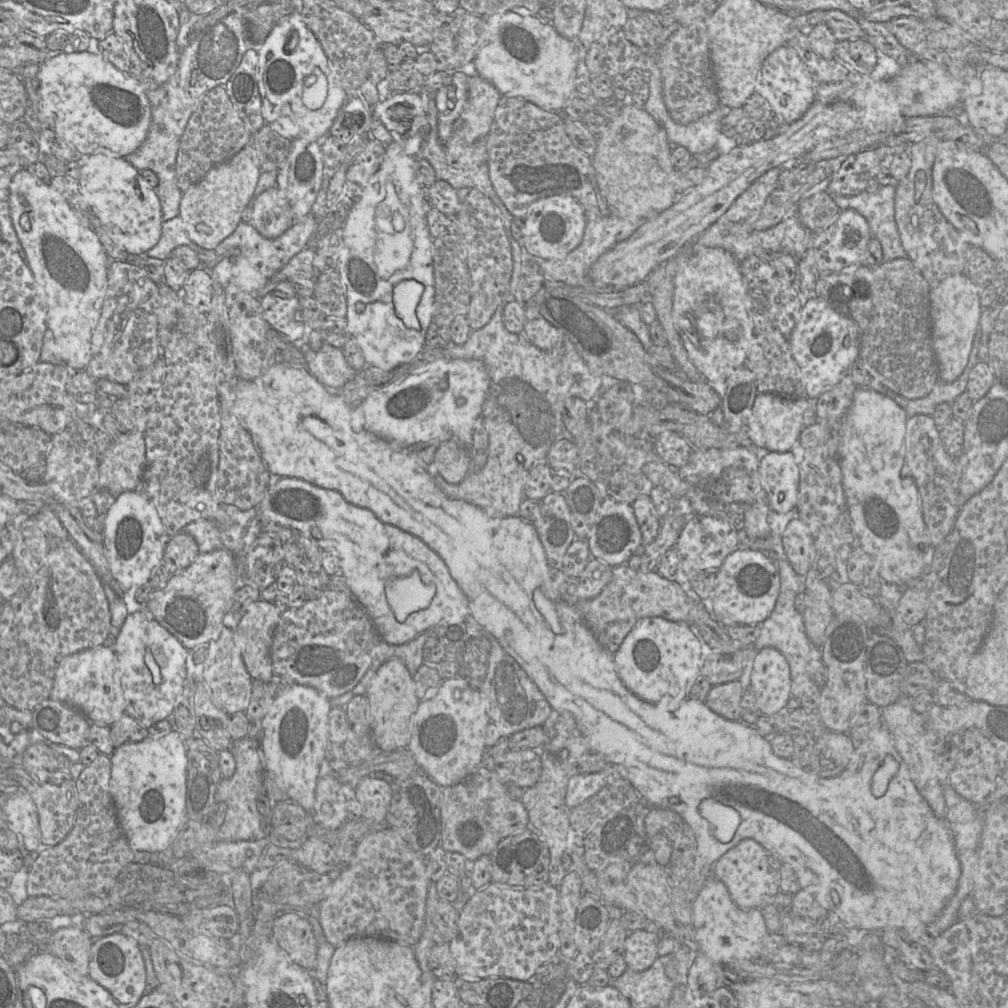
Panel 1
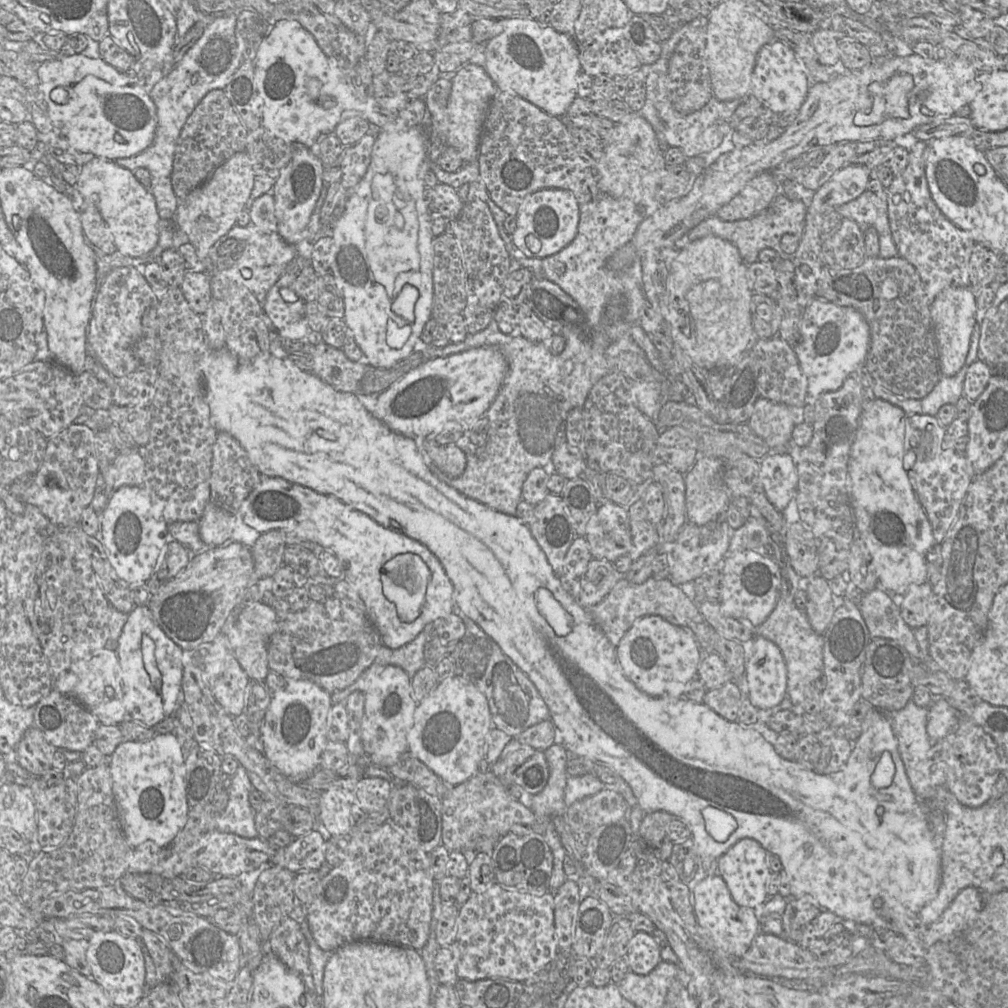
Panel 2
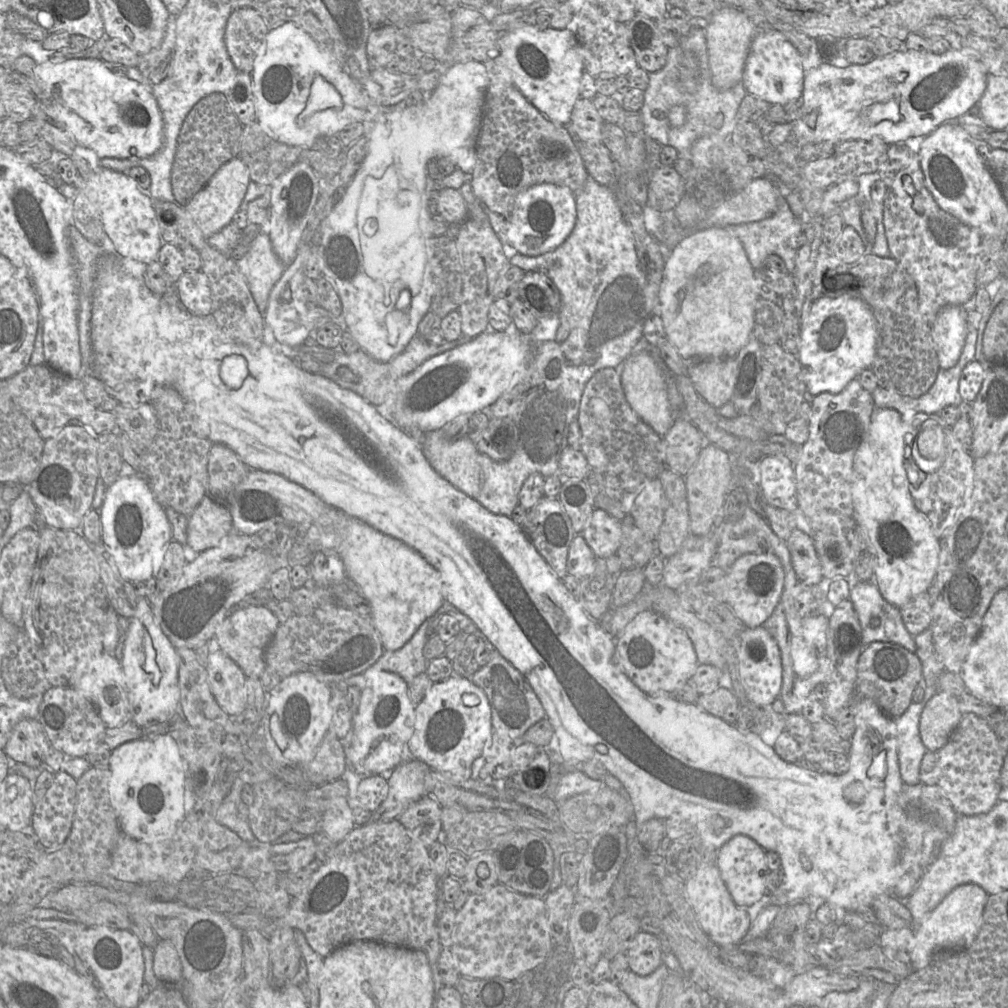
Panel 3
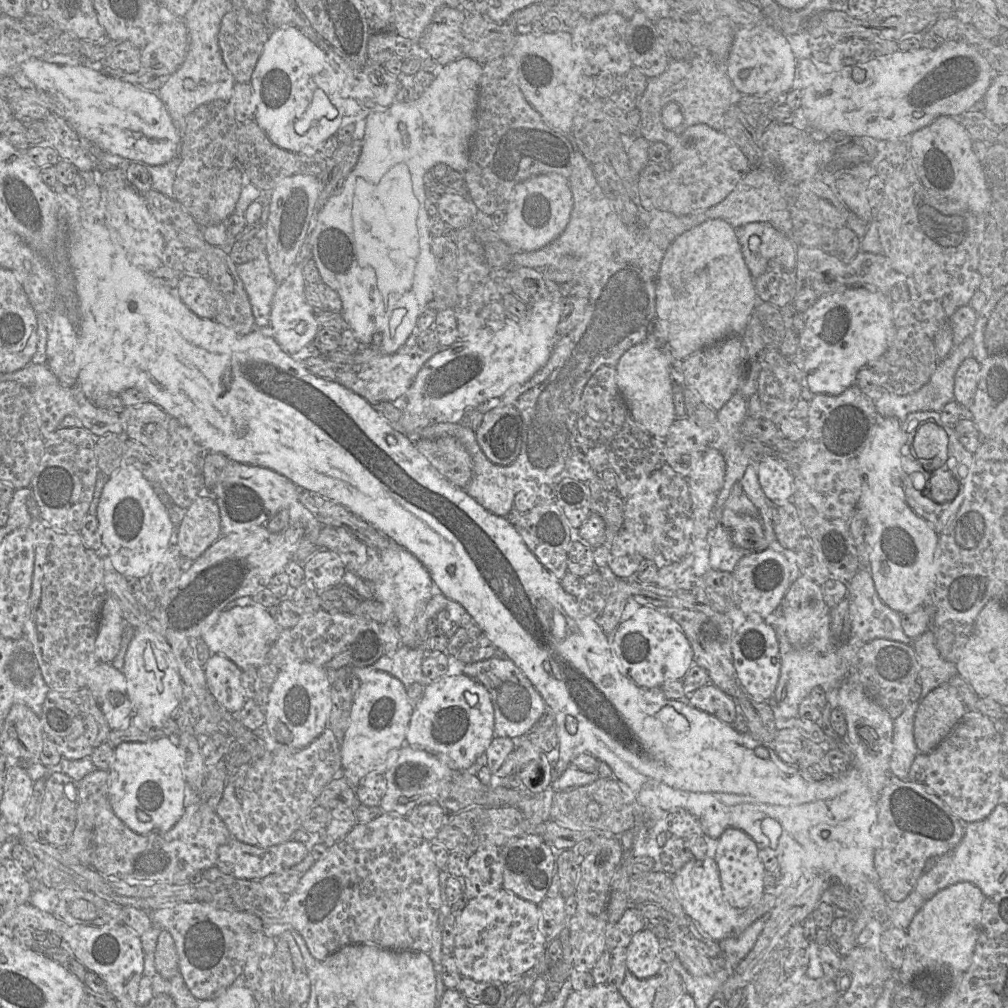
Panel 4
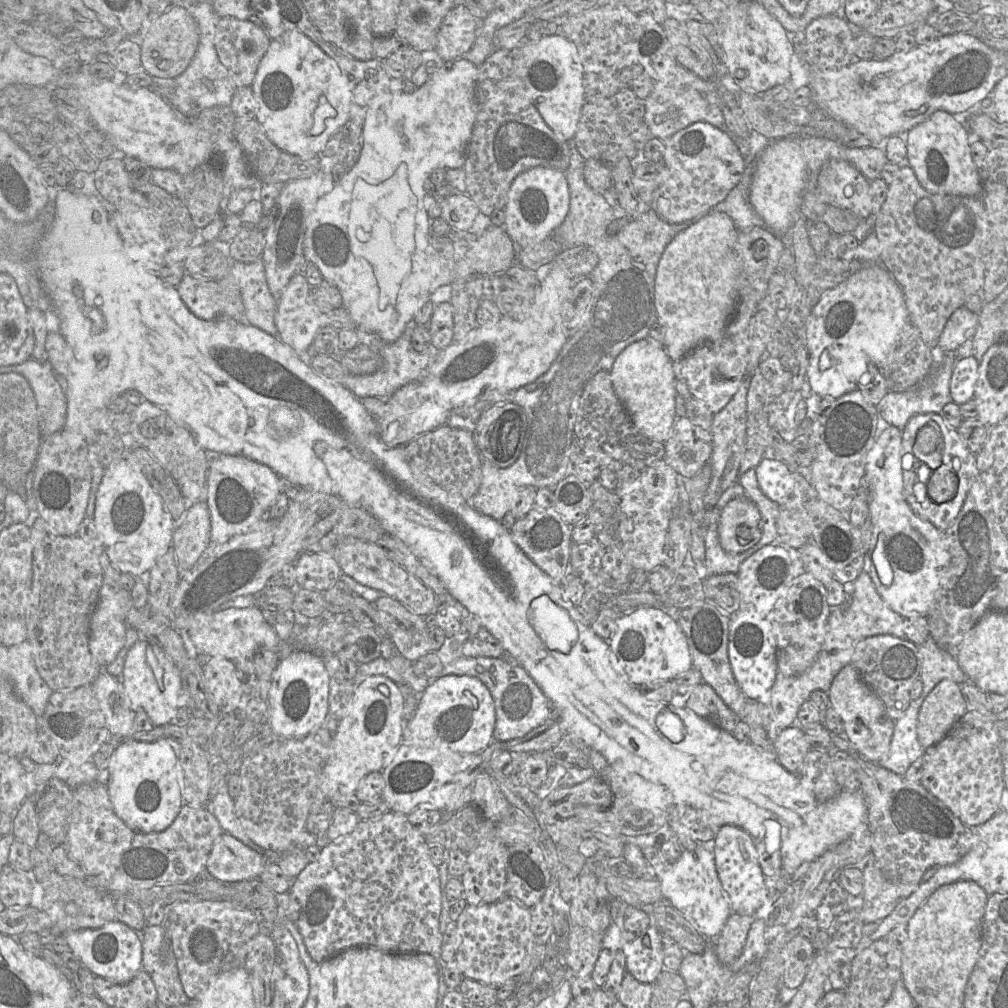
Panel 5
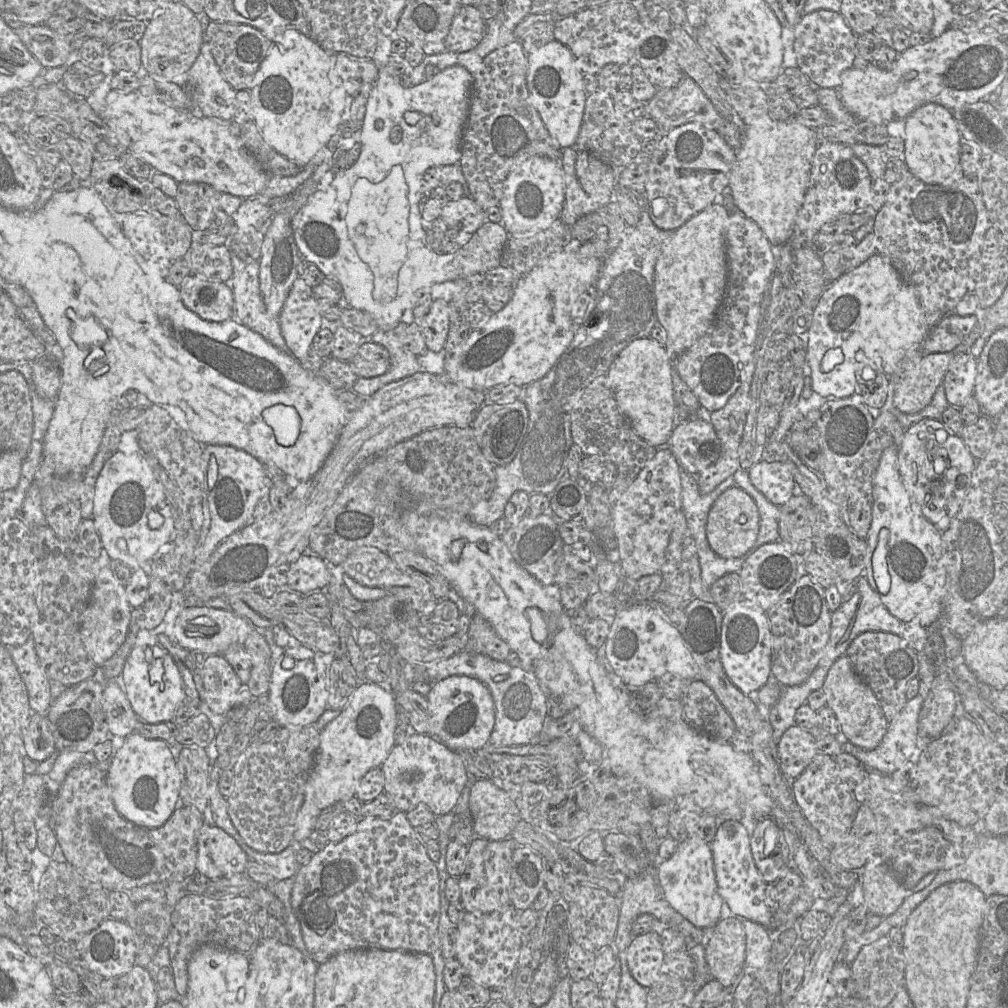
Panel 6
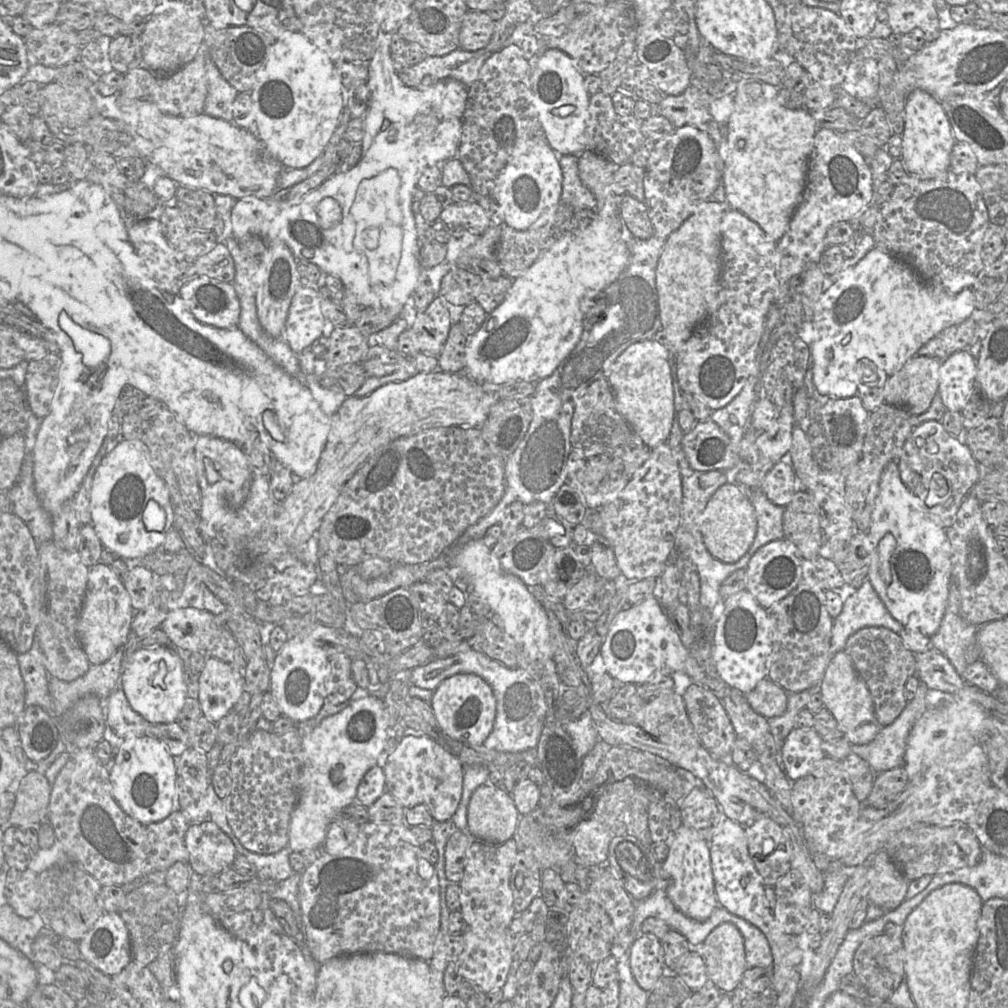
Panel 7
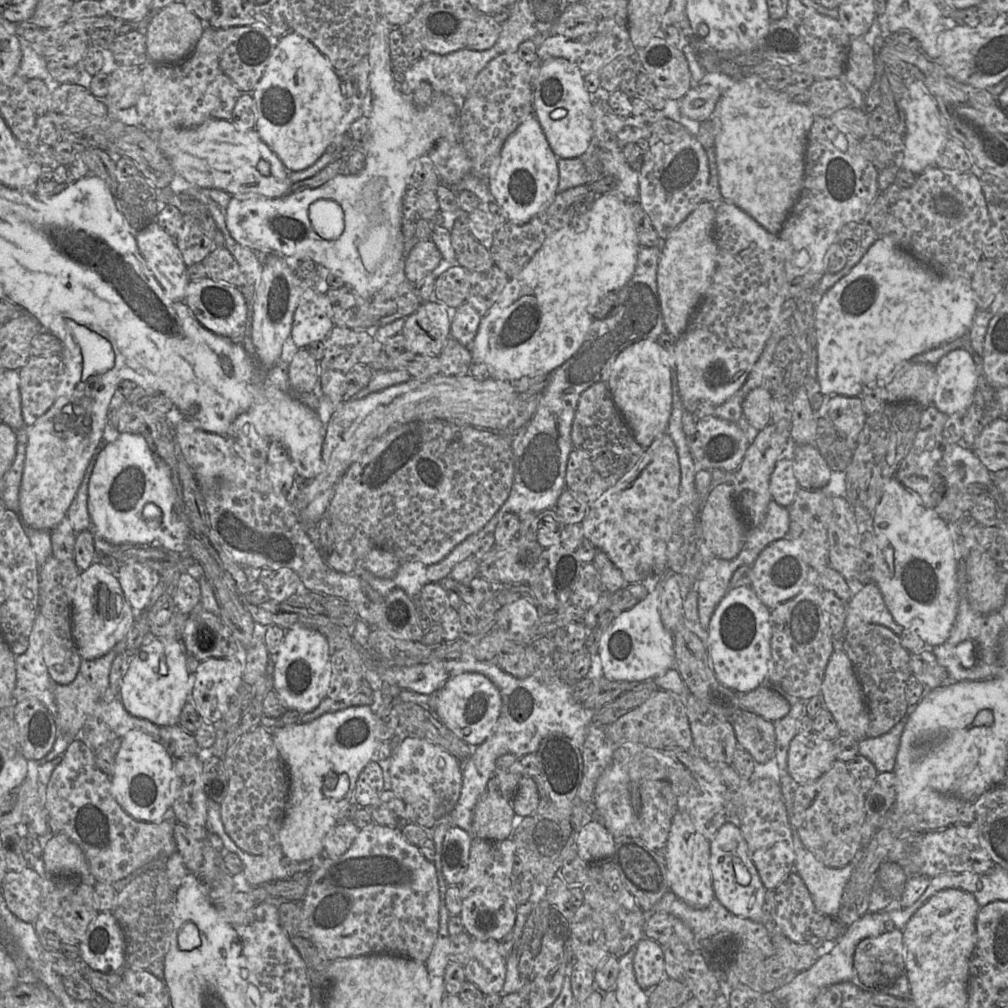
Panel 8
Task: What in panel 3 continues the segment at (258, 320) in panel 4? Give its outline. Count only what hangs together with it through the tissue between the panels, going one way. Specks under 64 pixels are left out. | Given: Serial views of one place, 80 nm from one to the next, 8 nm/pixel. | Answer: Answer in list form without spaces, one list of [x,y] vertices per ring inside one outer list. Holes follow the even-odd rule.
[[[257,232],[248,252],[236,263],[259,311],[264,314],[270,292],[285,270],[273,250],[269,235]]]

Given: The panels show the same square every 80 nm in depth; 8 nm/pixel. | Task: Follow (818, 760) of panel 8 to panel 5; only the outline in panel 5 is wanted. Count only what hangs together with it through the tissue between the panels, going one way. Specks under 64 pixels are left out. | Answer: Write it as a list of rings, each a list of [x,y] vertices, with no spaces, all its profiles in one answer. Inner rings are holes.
[[[798,724],[789,726],[778,733],[774,753],[779,763],[789,772],[799,774],[811,745],[805,730]]]

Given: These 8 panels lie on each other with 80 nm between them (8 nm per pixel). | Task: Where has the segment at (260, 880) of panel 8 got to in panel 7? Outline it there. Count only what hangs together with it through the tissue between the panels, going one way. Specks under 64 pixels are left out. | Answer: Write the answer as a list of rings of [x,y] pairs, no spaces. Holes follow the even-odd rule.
[[[231,838],[236,852],[243,855],[255,867],[256,876],[261,879],[283,881],[290,877],[293,869],[289,863],[289,855],[293,852],[288,846],[275,854],[258,854],[245,849],[236,839]]]

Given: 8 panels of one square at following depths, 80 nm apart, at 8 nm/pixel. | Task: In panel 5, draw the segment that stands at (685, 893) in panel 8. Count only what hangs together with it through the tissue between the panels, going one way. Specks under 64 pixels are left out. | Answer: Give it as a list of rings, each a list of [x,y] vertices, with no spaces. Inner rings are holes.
[[[699,845],[694,850],[685,850],[678,861],[658,876],[664,900],[676,908],[691,925],[706,939],[714,940],[721,932],[732,913],[716,870],[714,854],[709,848]]]

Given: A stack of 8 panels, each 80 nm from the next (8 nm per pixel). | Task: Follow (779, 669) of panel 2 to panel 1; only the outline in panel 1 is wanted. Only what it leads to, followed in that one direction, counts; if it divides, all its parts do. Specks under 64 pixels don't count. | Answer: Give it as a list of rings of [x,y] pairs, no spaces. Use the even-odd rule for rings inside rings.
[[[766,647],[755,652],[750,688],[763,715],[786,710],[791,697],[790,666],[779,650]]]

